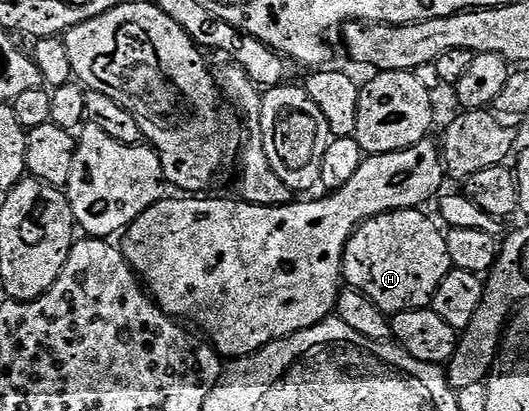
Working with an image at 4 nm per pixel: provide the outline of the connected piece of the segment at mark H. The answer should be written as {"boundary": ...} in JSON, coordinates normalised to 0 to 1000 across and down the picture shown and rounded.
{"boundary":[[[777,509],[711,523],[679,543],[654,589],[648,681],[667,706],[694,718],[724,762],[811,749],[832,684],[854,657],[841,569],[828,564],[830,545],[819,530],[798,518]]]}

